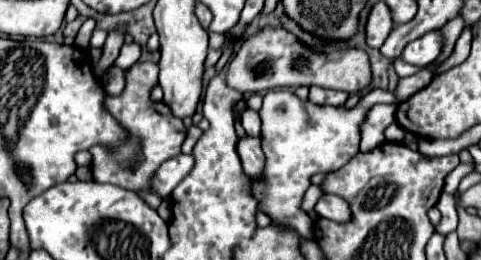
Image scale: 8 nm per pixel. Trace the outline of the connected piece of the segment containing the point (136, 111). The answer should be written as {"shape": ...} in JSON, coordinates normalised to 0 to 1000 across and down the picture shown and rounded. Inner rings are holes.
{"shape":[[[281,242],[272,265],[264,265],[260,281],[260,350],[243,373],[222,365],[218,381],[218,412],[227,419],[227,435],[235,435],[235,450],[243,450],[243,465],[252,465],[252,481],[260,488],[268,512],[268,527],[260,558],[243,581],[231,588],[218,565],[189,565],[189,658],[193,658],[193,688],[202,704],[235,704],[247,712],[256,727],[268,735],[306,735],[314,727],[314,688],[322,673],[322,658],[335,642],[335,627],[343,627],[356,604],[368,604],[376,588],[376,558],[385,542],[385,481],[380,458],[364,450],[356,427],[335,435],[331,396],[318,396],[310,381],[314,335],[326,327],[326,250],[322,242]]]}

